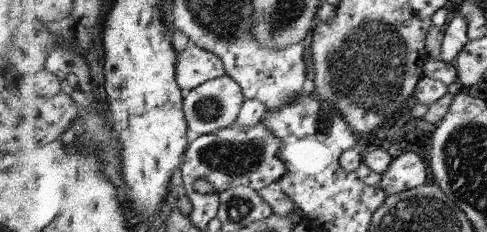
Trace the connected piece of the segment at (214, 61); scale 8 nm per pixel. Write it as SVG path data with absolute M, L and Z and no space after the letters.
M191 42L180 53L177 78L185 92L191 92L198 86L227 74L226 62L218 54L199 47L197 43Z

